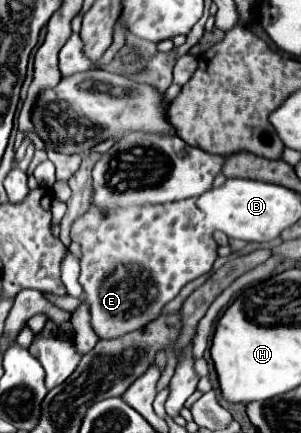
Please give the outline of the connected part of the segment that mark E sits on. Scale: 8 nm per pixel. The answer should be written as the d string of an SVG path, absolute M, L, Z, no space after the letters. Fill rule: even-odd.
M196 198L166 204L122 206L108 212L90 204L88 210L76 218L70 228L70 238L80 244L82 252L78 282L84 290L84 302L90 308L90 326L100 340L112 340L146 326L162 314L162 308L176 298L188 282L212 270L218 258L218 244L212 230L202 222L204 214L196 206Z

